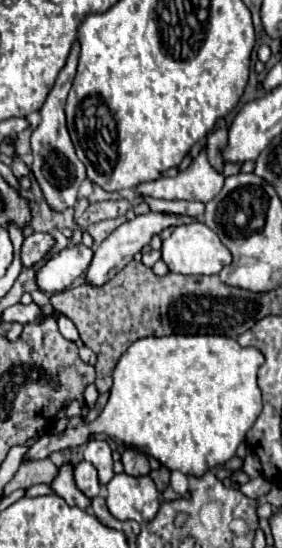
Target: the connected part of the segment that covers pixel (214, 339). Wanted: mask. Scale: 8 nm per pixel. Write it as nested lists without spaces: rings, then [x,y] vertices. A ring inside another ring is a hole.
[[[170,335],[170,337],[146,337],[146,339],[138,339],[136,343],[132,343],[128,347],[128,351],[120,357],[116,369],[114,369],[114,385],[110,389],[110,399],[104,407],[104,411],[98,415],[96,421],[92,423],[82,423],[78,427],[66,427],[64,431],[50,431],[50,433],[44,433],[42,437],[38,437],[38,441],[34,445],[28,447],[28,451],[24,453],[22,461],[40,461],[40,459],[46,459],[50,453],[54,451],[64,451],[64,449],[70,449],[70,447],[78,447],[78,445],[84,445],[90,435],[94,433],[106,433],[112,441],[116,441],[116,445],[120,447],[136,447],[138,451],[142,451],[144,455],[150,455],[154,459],[158,459],[164,467],[168,467],[170,471],[178,469],[186,475],[192,475],[192,477],[202,477],[208,469],[214,469],[222,463],[226,463],[230,457],[234,457],[238,445],[244,441],[246,437],[246,431],[254,425],[256,417],[260,415],[262,411],[262,397],[260,397],[260,389],[258,389],[258,383],[256,383],[256,373],[260,369],[260,365],[264,363],[264,355],[254,349],[254,347],[240,347],[238,341],[230,339],[230,337],[220,337],[220,335]]]

